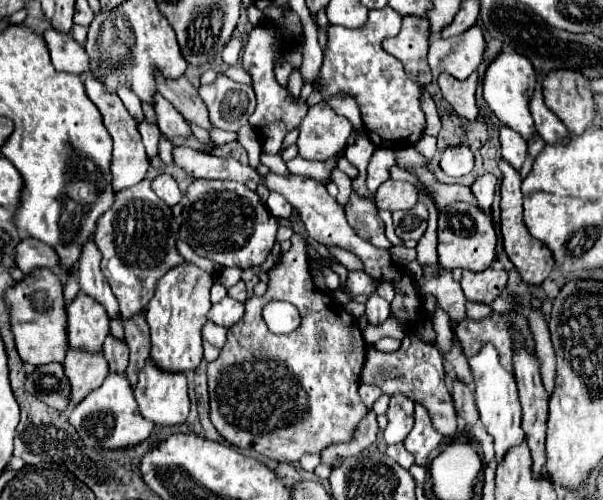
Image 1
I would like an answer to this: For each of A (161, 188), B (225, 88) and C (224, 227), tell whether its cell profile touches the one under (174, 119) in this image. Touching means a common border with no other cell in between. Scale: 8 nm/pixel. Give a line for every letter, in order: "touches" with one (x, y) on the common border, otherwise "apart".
A: apart
B: apart
C: apart

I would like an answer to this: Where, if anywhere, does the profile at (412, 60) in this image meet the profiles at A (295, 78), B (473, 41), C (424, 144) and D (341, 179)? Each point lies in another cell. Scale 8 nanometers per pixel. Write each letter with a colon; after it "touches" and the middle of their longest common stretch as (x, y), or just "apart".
A: apart
B: touches (427, 58)
C: apart
D: apart

